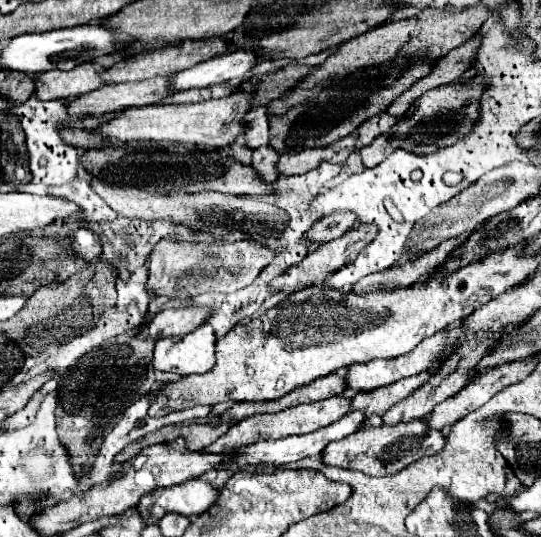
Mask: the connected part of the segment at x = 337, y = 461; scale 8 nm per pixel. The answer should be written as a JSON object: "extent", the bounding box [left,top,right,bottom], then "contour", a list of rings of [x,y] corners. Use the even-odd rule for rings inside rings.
{"extent":[323,419,447,477],"contour":[[[427,419],[397,423],[393,427],[389,427],[389,425],[363,427],[345,439],[331,441],[331,445],[327,445],[323,451],[323,461],[325,461],[325,465],[343,467],[343,469],[357,469],[365,475],[381,477],[381,475],[399,473],[401,469],[405,469],[407,465],[411,465],[419,457],[439,453],[439,449],[443,449],[445,441],[447,441],[447,435],[439,429],[427,427]]]}

